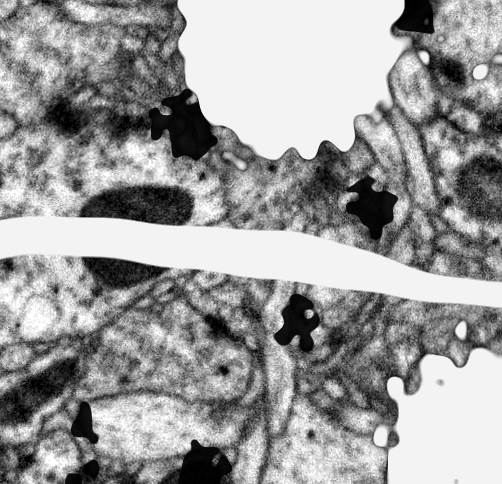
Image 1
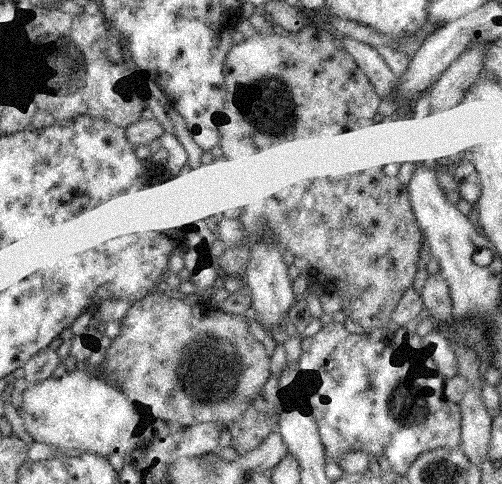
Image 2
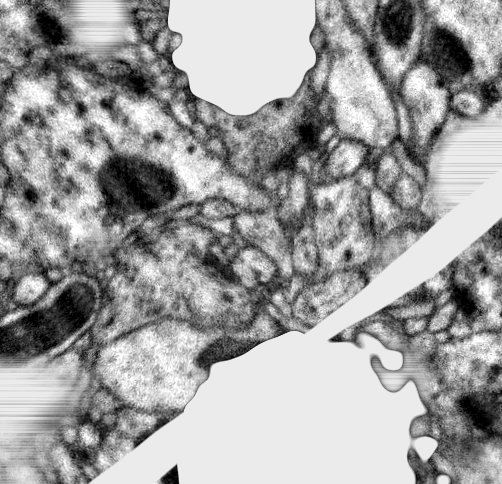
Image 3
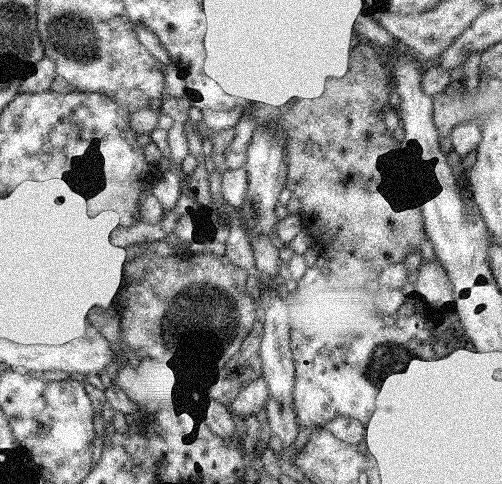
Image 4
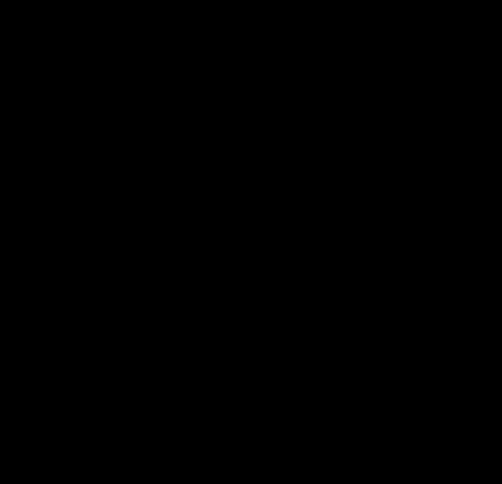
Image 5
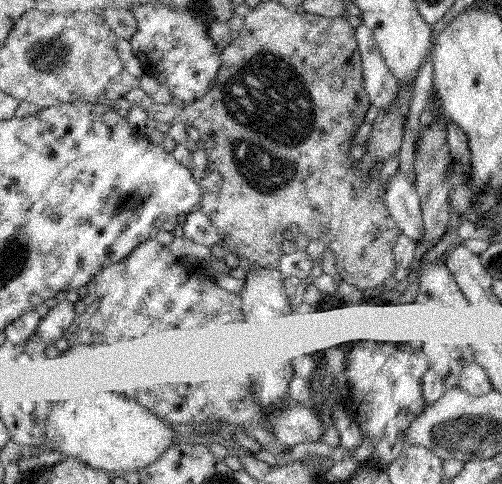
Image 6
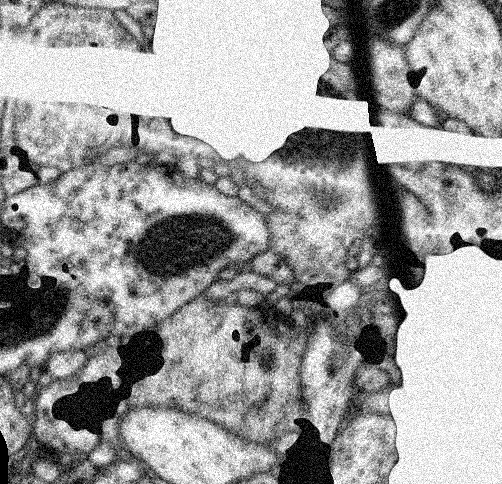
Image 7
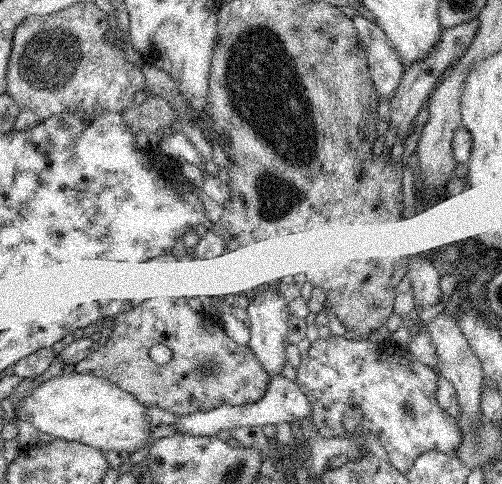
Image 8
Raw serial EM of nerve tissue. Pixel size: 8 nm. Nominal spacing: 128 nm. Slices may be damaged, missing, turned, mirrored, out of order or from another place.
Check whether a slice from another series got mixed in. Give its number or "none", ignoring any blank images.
none

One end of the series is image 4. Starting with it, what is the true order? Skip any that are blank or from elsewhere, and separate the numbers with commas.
4, 2, 8, 6, 7, 1, 3

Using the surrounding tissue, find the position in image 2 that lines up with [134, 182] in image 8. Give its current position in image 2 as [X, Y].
[131, 178]

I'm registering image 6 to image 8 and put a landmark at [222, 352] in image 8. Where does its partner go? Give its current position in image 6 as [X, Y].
[213, 305]

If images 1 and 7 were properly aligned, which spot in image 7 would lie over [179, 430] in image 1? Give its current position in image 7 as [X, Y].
[241, 461]

